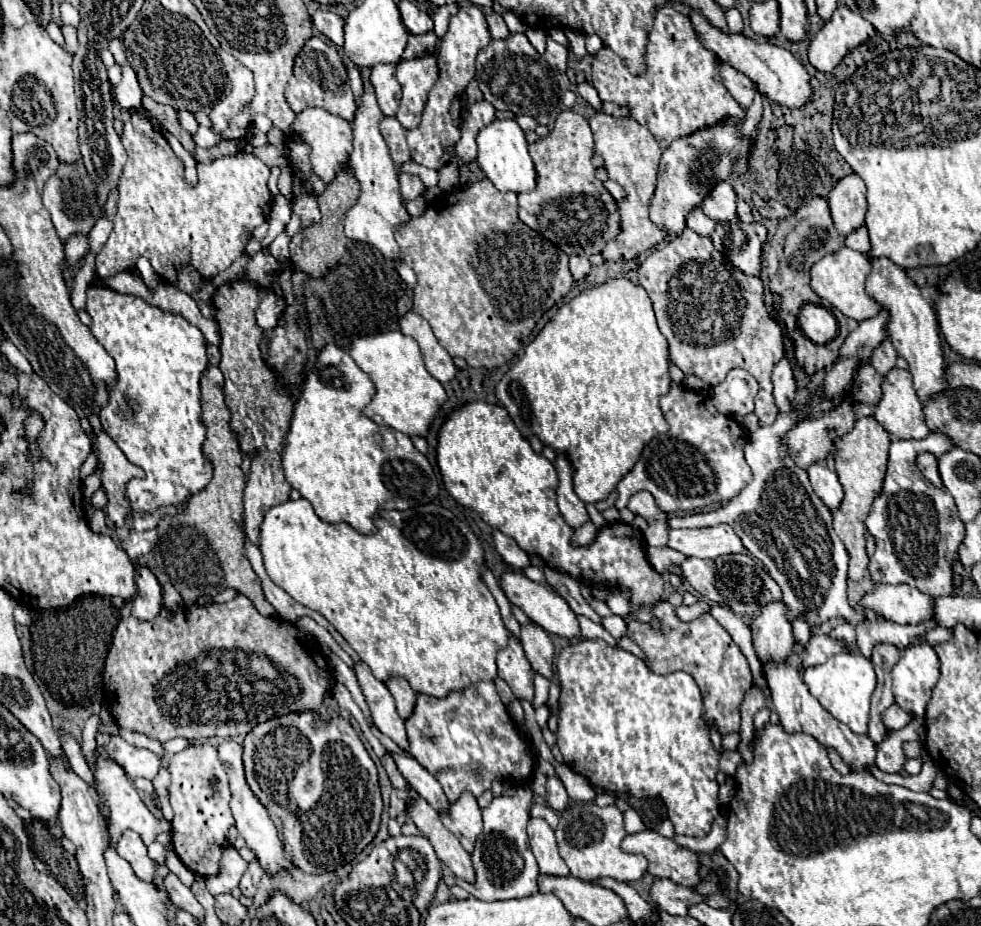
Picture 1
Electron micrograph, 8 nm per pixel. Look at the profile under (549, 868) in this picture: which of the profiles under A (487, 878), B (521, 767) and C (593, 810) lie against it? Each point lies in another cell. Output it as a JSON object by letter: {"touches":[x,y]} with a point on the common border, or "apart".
{"A":{"touches":[530,848]},"B":"apart","C":{"touches":[560,854]}}

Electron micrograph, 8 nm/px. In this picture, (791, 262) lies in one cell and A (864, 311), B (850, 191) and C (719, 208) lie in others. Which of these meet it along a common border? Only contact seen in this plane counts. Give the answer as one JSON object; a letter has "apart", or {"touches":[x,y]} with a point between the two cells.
{"A":{"touches":[810,266]},"B":{"touches":[832,220]},"C":"apart"}

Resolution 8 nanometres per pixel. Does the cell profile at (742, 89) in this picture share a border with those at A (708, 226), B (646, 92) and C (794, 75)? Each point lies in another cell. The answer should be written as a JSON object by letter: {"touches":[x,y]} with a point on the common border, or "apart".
{"A":"apart","B":{"touches":[727,88]},"C":{"touches":[740,71]}}

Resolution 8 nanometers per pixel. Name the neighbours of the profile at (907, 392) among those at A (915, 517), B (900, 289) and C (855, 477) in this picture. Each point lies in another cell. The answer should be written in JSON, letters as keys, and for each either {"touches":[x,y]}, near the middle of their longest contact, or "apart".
{"A":{"touches":[911,438]},"B":{"touches":[914,388]},"C":{"touches":[882,426]}}

